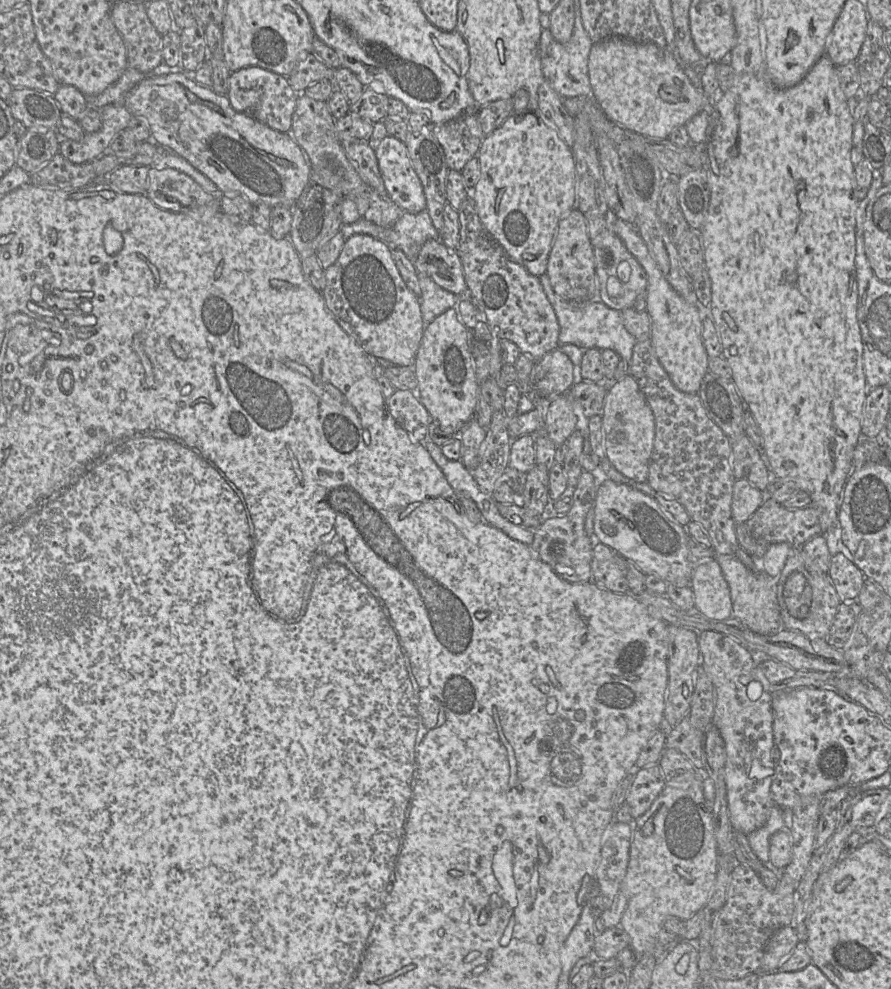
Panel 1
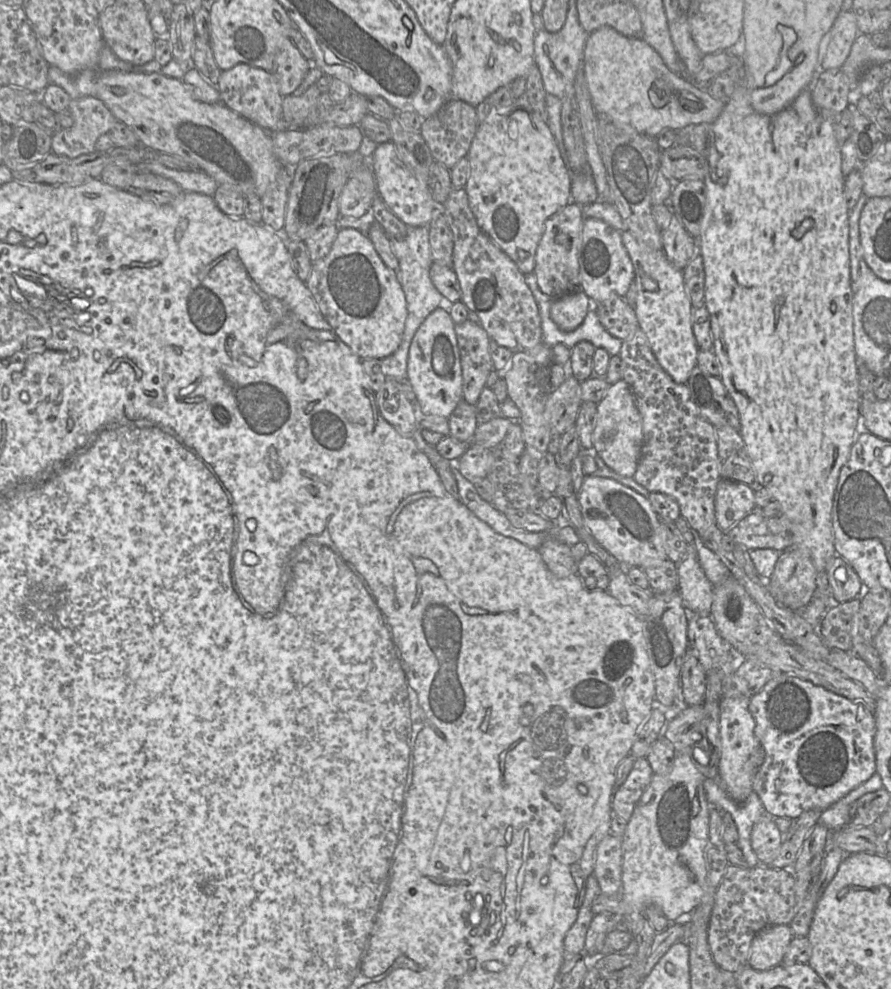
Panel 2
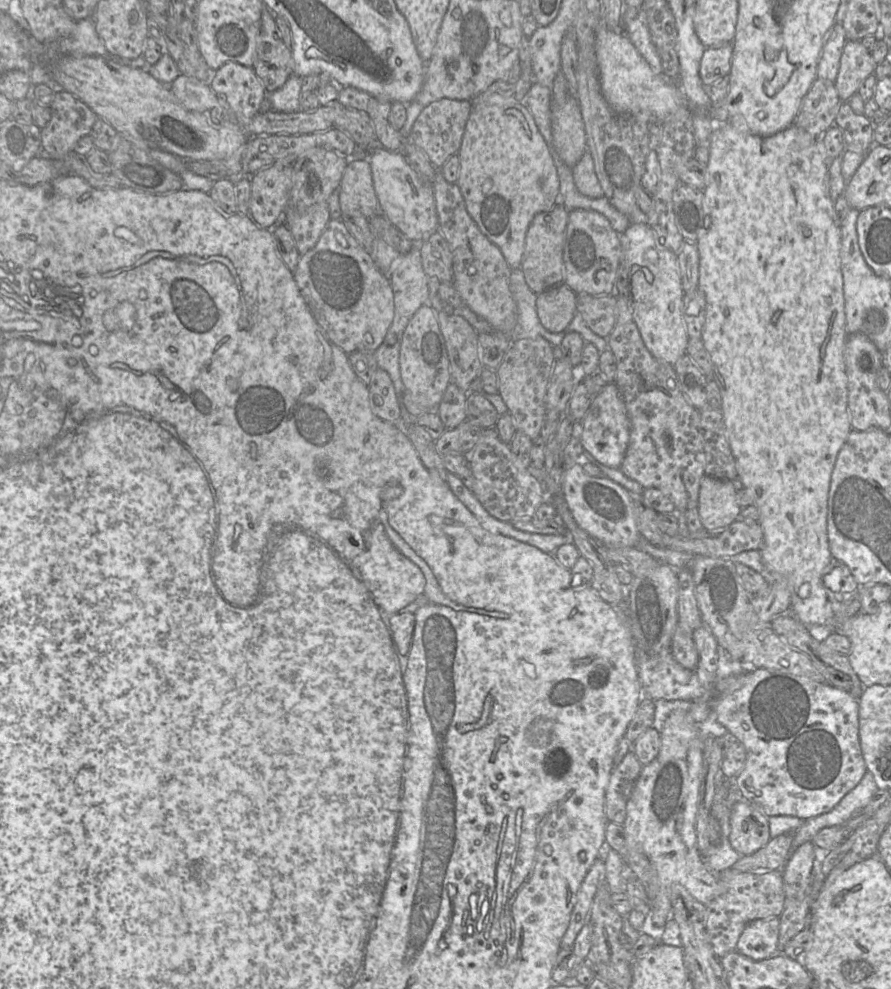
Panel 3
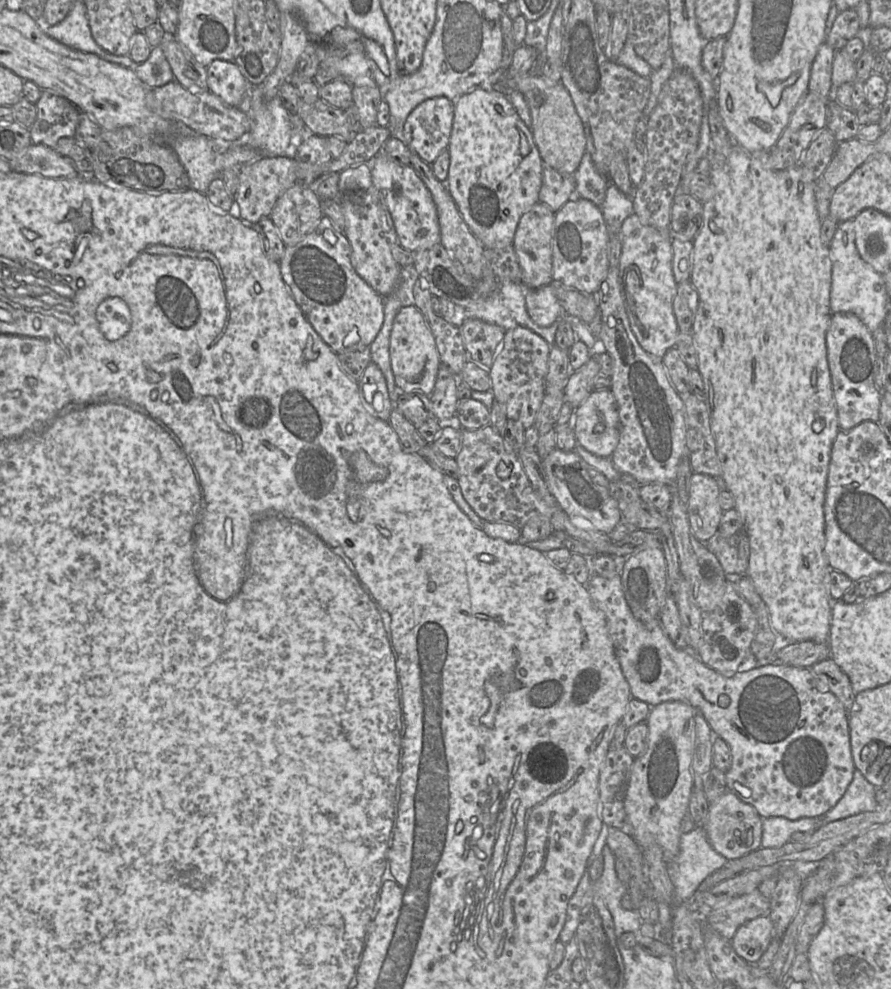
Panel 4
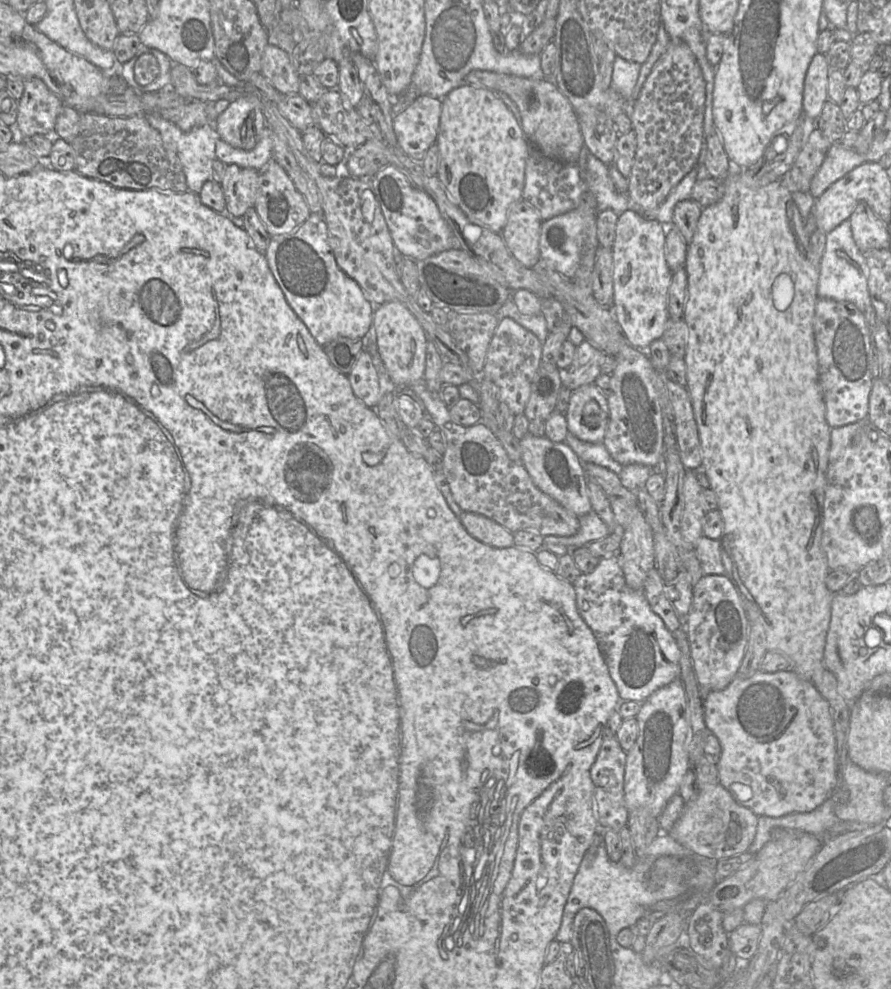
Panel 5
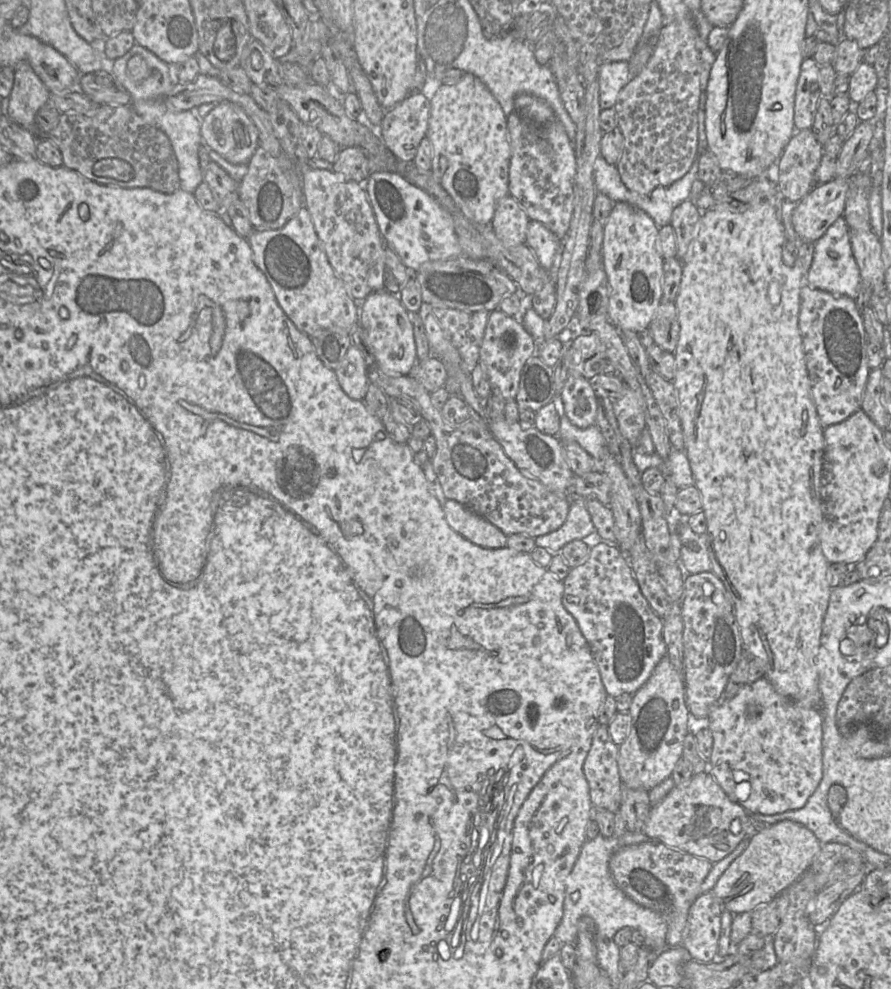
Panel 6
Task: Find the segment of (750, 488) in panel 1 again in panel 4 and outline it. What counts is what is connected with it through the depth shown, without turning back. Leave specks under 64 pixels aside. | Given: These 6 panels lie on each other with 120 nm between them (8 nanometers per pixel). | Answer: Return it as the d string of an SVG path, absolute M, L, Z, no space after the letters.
M695 472L691 475L687 516L693 535L704 544L718 533L724 512L719 504L722 488L720 480L710 475Z

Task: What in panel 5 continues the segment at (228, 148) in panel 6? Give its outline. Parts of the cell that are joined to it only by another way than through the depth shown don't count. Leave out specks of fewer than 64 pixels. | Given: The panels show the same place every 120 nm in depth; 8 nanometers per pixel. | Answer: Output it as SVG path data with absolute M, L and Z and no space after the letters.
M246 95L230 101L228 107L218 115L214 123L214 129L220 139L232 147L249 151L252 150L263 137L265 125L266 120L263 114L261 99L255 95Z

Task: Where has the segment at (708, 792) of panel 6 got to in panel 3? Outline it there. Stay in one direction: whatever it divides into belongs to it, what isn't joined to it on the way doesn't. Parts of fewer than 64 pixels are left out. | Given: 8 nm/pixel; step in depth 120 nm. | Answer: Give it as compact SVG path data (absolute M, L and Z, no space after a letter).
M743 799L730 808L729 842L740 855L750 855L771 840L768 816L753 803Z

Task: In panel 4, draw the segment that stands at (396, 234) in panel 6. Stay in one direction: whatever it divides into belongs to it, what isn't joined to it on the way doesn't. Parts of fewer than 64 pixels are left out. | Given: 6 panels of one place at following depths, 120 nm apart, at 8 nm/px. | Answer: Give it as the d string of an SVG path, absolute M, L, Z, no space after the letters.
M377 155L370 163L372 185L378 190L391 215L398 243L416 252L440 242L437 208L429 189L410 165L398 164L385 155Z

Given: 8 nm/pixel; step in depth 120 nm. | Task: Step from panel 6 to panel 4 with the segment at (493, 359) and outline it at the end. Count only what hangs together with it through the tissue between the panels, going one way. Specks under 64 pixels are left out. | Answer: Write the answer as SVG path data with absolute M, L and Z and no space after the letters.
M518 326L505 331L503 342L488 370L491 392L503 404L508 419L519 422L524 429L534 426L536 415L546 392L546 375L551 346L538 334Z

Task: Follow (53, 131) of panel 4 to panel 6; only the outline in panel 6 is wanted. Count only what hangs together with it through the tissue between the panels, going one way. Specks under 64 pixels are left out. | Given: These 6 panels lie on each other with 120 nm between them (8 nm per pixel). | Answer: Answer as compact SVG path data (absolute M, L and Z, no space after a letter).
M20 61L13 69L14 83L7 98L8 119L34 130L36 113L49 101L51 92L27 61Z

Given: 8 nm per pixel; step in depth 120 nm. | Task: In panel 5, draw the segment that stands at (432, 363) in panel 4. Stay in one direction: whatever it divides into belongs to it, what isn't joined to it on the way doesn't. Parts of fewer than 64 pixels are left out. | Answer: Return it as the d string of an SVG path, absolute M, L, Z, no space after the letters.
M386 302L374 307L372 328L383 368L393 386L409 386L416 381L424 380L427 337L419 321L400 302Z

